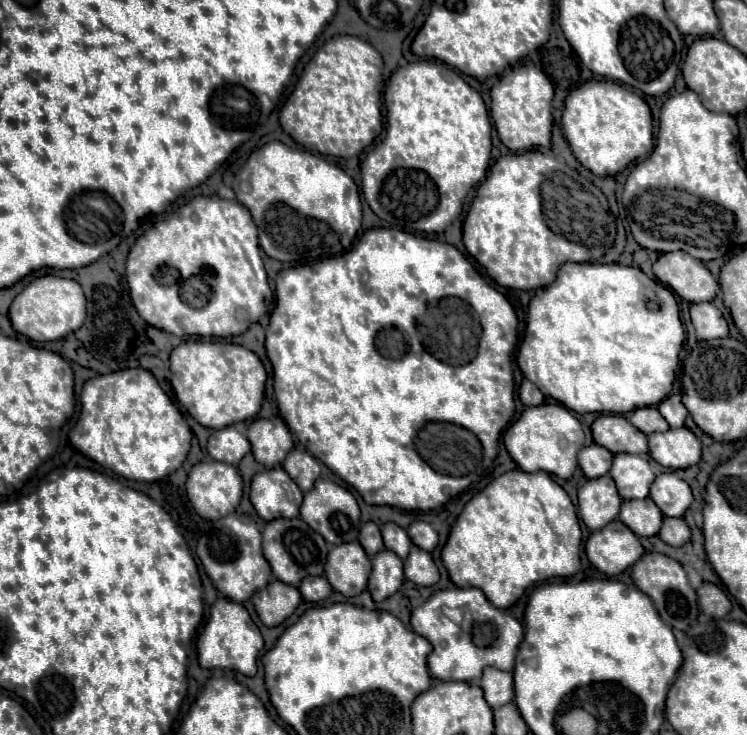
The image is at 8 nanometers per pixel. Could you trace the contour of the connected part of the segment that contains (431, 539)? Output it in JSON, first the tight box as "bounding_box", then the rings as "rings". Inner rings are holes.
{"bounding_box":[408,521,438,551],"rings":[[[414,521],[408,527],[408,535],[410,535],[412,543],[422,547],[424,551],[432,551],[438,545],[438,533],[426,521]]]}

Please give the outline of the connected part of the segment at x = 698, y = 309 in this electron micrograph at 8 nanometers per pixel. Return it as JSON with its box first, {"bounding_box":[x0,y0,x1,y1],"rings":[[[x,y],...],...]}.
{"bounding_box":[690,303,728,339],"rings":[[[694,303],[690,307],[690,317],[692,325],[696,329],[696,335],[700,339],[718,339],[718,337],[728,337],[728,323],[722,315],[722,311],[710,303]]]}

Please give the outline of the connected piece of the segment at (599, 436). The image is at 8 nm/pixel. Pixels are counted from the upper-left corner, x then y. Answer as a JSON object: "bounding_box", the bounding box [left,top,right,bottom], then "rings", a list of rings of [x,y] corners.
{"bounding_box":[592,415,648,455],"rings":[[[600,415],[592,423],[592,435],[594,443],[606,447],[610,453],[636,453],[646,455],[648,453],[648,439],[646,435],[632,427],[626,417],[622,415]]]}

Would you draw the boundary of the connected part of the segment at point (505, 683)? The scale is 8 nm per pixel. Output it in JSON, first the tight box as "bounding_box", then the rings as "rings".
{"bounding_box":[480,667,514,707],"rings":[[[486,667],[480,687],[484,689],[484,697],[490,707],[500,707],[514,701],[514,683],[512,673],[500,671],[496,667]]]}

